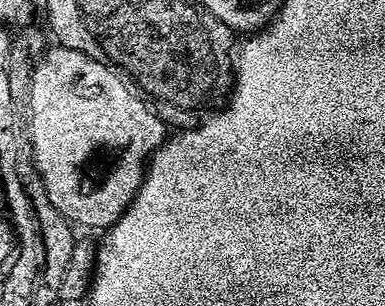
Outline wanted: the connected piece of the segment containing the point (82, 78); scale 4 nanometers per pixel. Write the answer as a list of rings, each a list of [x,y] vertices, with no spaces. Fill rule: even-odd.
[[[54,46],[37,61],[32,74],[28,143],[49,201],[72,225],[105,230],[124,215],[138,193],[140,177],[152,150],[159,148],[168,135],[157,114],[135,91],[131,81],[105,60],[97,60],[80,50]]]

